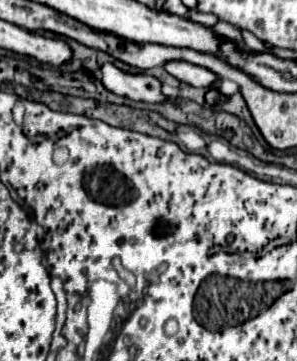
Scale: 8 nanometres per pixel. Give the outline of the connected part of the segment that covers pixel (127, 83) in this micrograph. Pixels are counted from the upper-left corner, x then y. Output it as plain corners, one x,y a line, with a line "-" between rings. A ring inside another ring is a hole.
105,63
101,67
101,83
105,89
109,89
115,95
133,99
133,101
145,101
145,103
157,103
165,101
167,97
161,93
159,79
143,73
125,73
117,69
113,63

